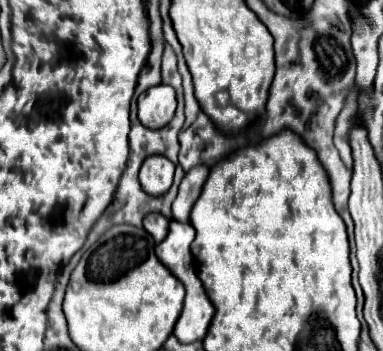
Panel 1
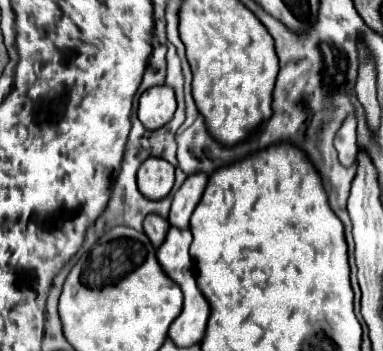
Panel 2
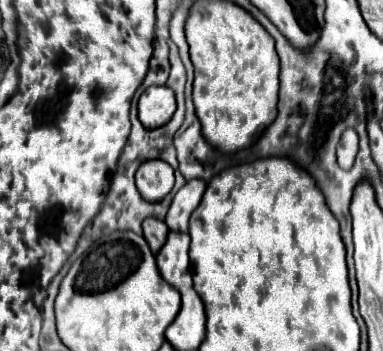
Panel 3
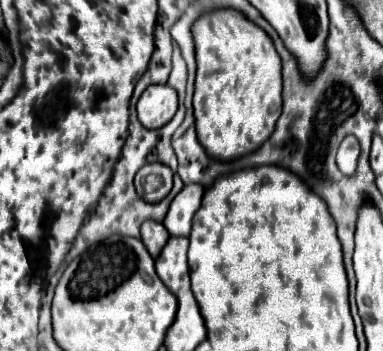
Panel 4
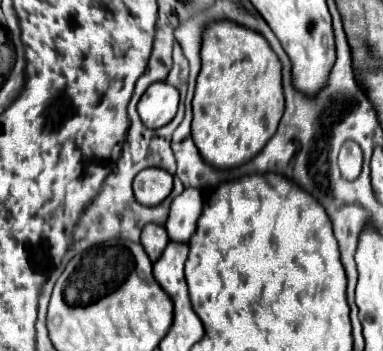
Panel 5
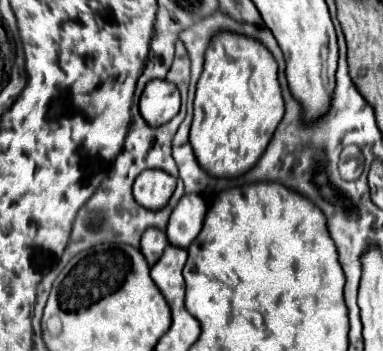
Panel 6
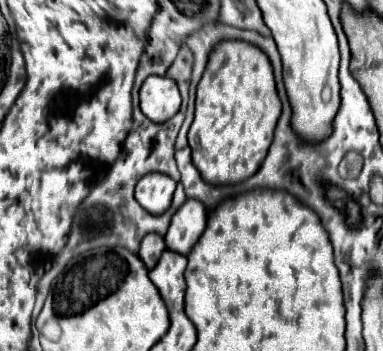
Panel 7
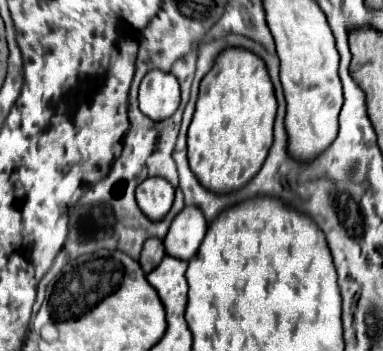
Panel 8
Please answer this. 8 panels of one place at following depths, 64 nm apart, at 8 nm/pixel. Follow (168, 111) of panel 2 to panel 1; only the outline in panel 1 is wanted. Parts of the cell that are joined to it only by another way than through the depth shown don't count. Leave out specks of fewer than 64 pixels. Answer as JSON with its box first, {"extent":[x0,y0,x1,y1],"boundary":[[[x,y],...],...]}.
{"extent":[138,84,176,128],"boundary":[[[166,84],[152,86],[144,94],[138,96],[140,104],[140,122],[148,128],[166,126],[176,112],[176,96],[174,88]]]}

